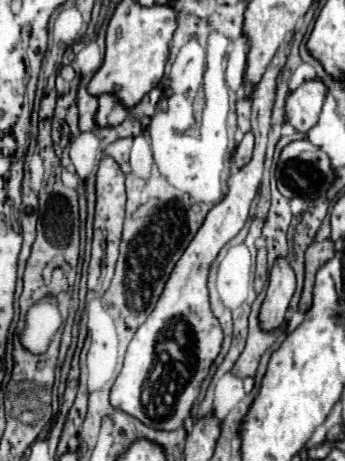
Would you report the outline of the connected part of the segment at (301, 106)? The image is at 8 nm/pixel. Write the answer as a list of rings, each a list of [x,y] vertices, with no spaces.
[[[320,80],[304,82],[286,98],[286,120],[298,132],[308,132],[318,122],[324,98],[326,86]]]

